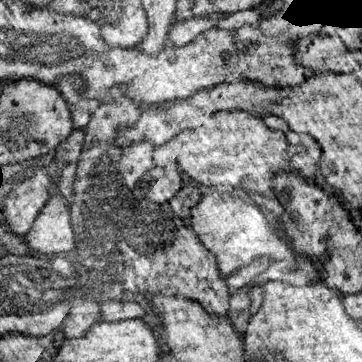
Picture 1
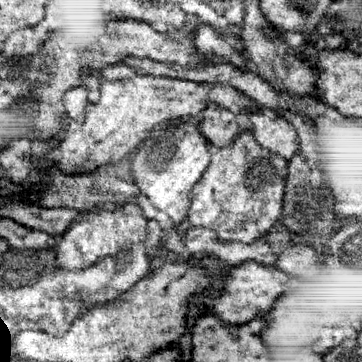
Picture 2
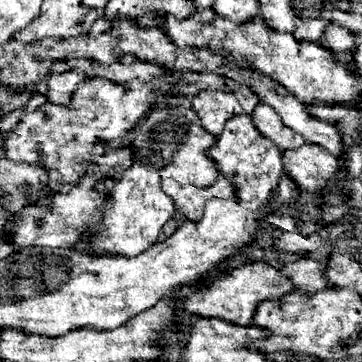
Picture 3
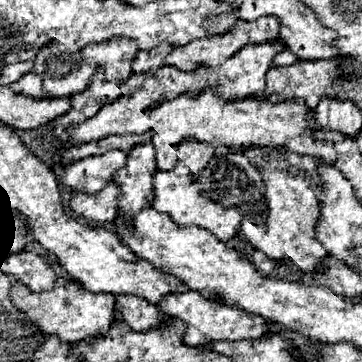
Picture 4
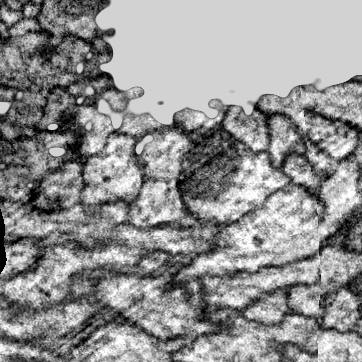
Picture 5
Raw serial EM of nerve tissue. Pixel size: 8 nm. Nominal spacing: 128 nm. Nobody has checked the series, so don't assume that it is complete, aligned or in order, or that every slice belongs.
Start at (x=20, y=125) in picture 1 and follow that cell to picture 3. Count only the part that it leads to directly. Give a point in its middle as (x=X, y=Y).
(x=313, y=74)

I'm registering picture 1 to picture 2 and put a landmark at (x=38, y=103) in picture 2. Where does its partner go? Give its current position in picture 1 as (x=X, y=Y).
(x=350, y=148)

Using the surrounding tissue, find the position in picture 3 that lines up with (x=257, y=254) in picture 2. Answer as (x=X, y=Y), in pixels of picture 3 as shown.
(x=273, y=261)

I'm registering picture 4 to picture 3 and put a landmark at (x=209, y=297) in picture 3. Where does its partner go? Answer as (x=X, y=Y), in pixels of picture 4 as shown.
(x=222, y=324)

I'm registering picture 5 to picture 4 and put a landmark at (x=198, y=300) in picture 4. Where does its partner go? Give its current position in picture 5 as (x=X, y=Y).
(x=221, y=292)

